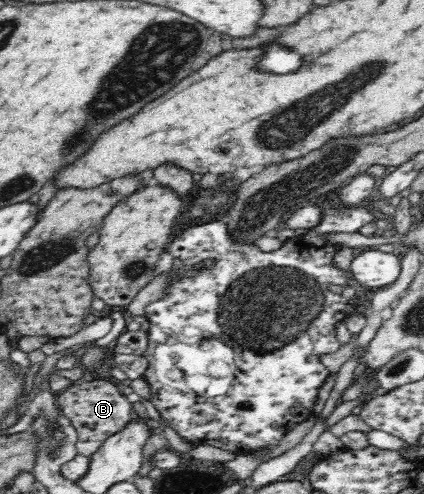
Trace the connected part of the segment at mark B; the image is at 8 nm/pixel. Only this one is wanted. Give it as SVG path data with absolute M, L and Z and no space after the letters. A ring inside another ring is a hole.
M89 380L72 384L56 394L56 403L75 429L78 439L76 449L79 454L90 457L114 432L121 430L131 417L131 403L107 380Z

